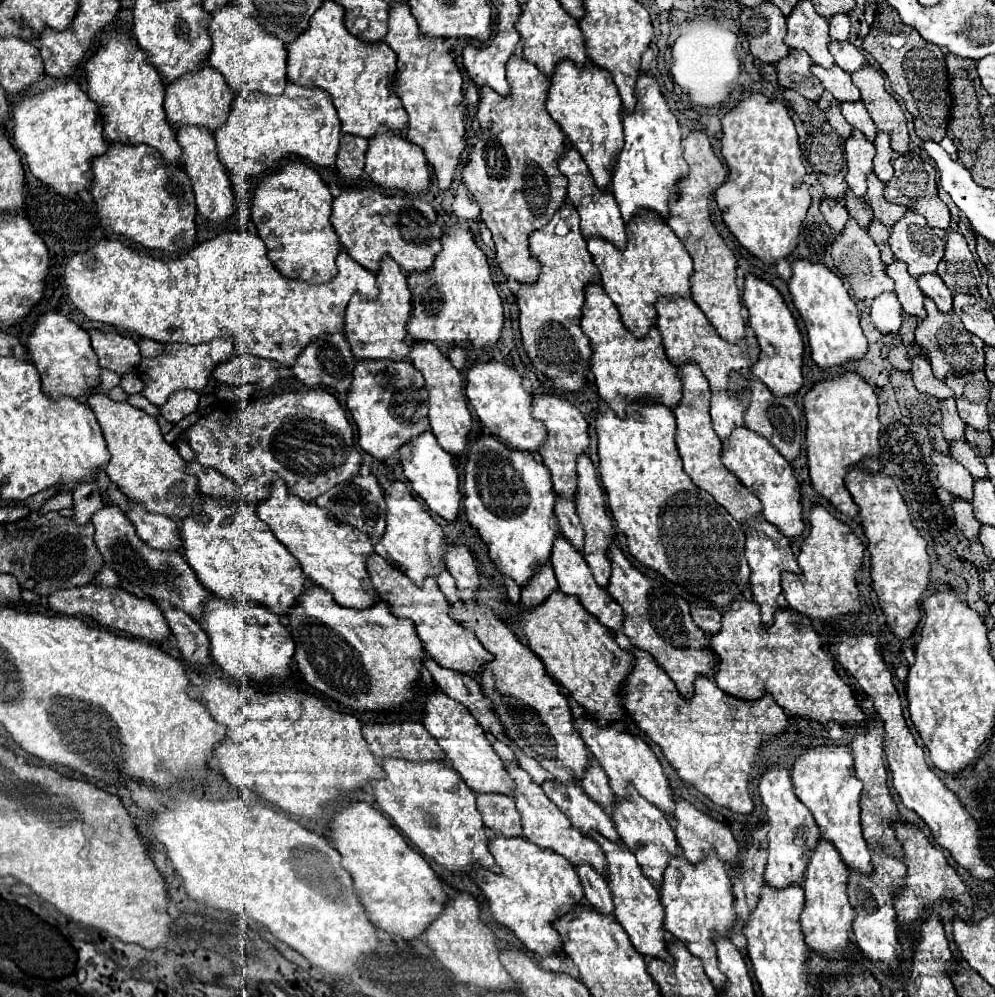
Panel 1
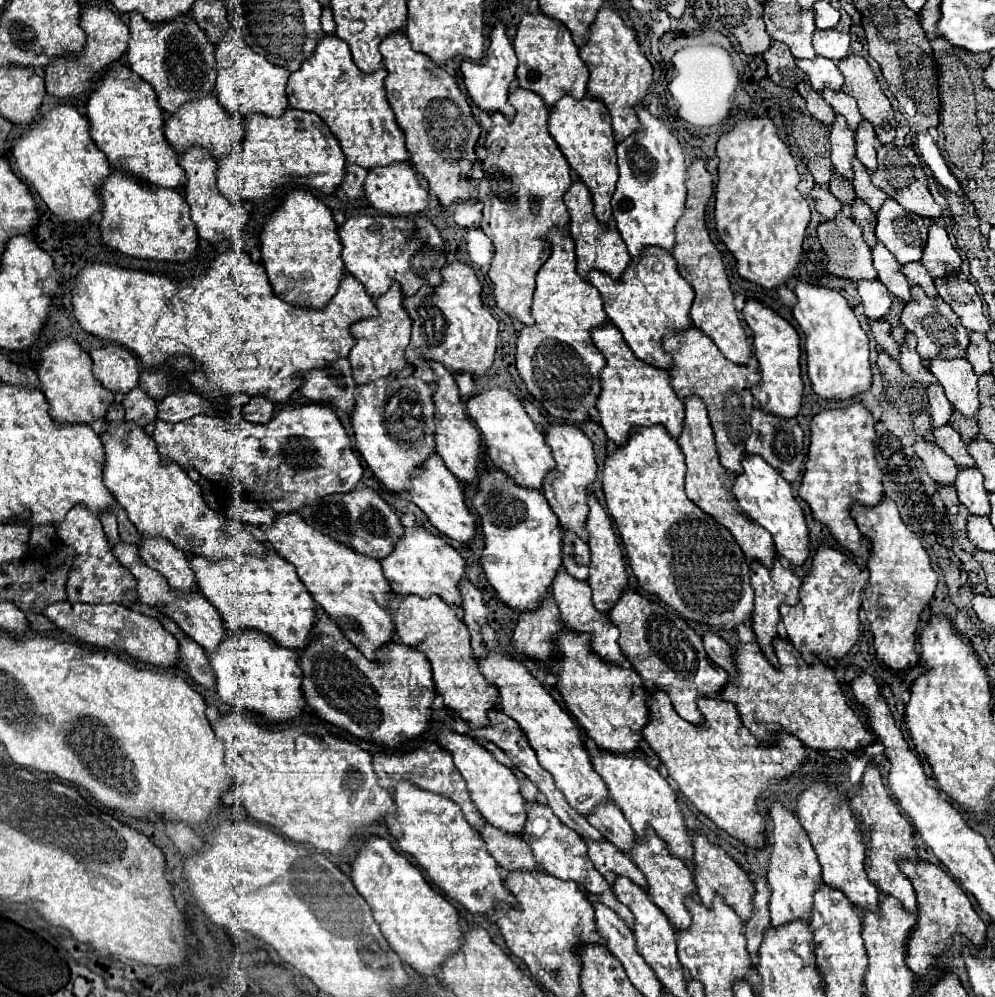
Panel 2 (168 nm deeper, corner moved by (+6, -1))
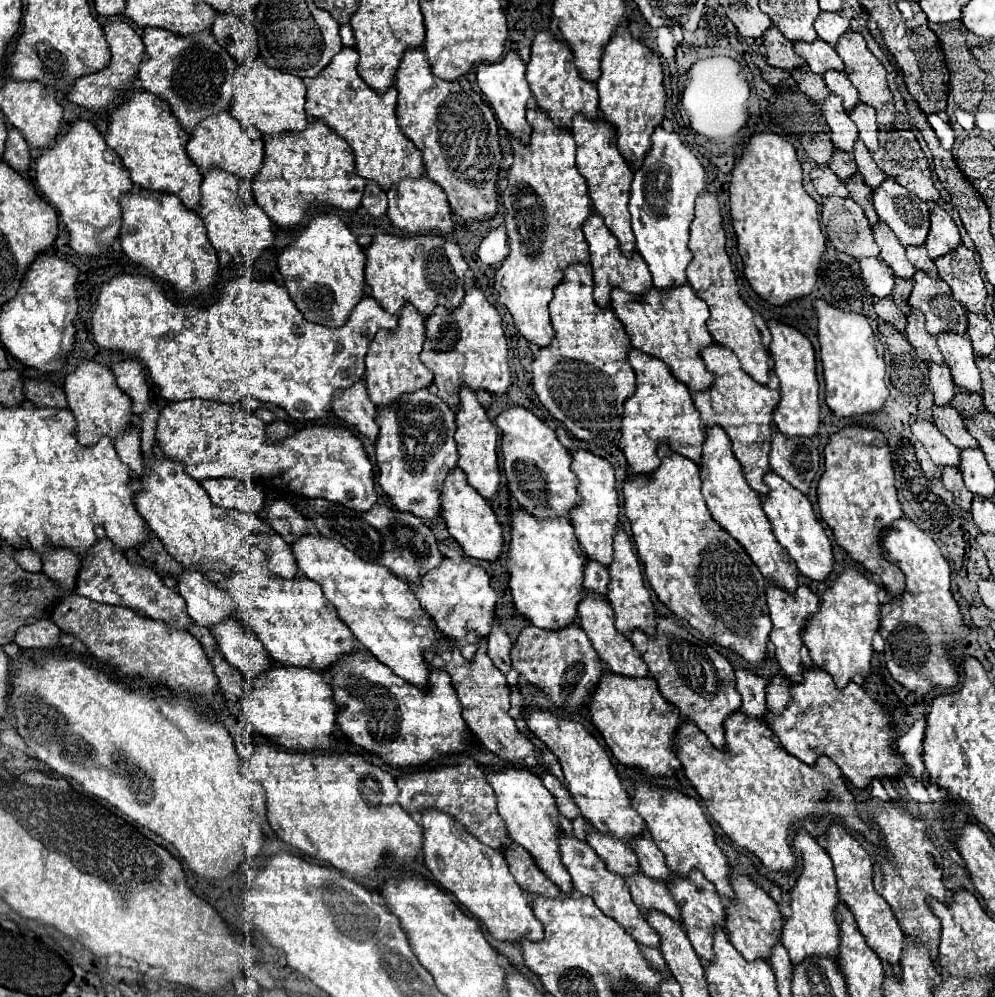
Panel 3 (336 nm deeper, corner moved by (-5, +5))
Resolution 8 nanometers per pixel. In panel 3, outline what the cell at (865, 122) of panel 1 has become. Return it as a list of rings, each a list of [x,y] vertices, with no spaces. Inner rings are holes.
[[[829,70],[829,72],[823,74],[823,78],[825,78],[827,88],[829,88],[833,94],[837,94],[837,96],[843,98],[843,106],[845,106],[847,112],[851,112],[857,104],[861,104],[857,88],[849,82],[849,78],[847,78],[845,74],[835,72],[835,70]]]

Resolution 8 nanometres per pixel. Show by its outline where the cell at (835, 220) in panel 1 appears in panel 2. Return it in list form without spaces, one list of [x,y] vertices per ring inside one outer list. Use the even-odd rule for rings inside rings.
[[[816,184],[816,186],[812,188],[812,192],[810,192],[810,198],[812,198],[816,210],[818,210],[826,220],[834,218],[834,216],[840,212],[840,208],[842,208],[842,204],[840,204],[840,202],[836,200],[836,196],[828,190],[828,186]]]

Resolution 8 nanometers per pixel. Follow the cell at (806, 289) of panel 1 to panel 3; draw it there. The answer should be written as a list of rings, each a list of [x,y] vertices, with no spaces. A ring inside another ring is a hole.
[[[827,300],[813,302],[819,318],[819,344],[821,344],[821,362],[825,374],[825,402],[827,406],[843,418],[861,416],[873,410],[879,410],[889,396],[885,386],[885,360],[879,348],[879,338],[873,332],[869,320],[851,310],[835,308]]]

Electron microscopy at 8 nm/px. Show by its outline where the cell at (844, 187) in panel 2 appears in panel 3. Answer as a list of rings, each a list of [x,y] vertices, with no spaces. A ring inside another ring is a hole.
[[[835,150],[835,156],[829,162],[829,168],[841,178],[841,180],[849,180],[857,174],[857,166],[855,166],[855,158],[853,154],[845,154],[841,150]]]

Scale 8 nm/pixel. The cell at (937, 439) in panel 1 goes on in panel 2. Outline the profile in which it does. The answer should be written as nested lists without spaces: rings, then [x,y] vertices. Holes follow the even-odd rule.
[[[920,412],[920,414],[914,418],[914,430],[916,430],[916,434],[920,434],[922,438],[932,440],[934,436],[932,436],[932,426],[930,426],[930,420],[928,420],[928,418],[930,418],[928,412]]]

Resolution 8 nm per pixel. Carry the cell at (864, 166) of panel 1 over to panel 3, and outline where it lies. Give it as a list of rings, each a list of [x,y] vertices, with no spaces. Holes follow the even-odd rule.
[[[831,94],[827,100],[823,100],[823,114],[827,118],[831,140],[833,144],[843,152],[853,152],[853,144],[859,138],[857,126],[853,120],[849,120],[849,114],[843,108],[843,100],[835,94]]]

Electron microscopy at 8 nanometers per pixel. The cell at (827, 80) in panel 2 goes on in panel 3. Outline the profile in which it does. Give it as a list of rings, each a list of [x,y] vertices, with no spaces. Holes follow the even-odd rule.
[[[815,40],[813,44],[795,44],[795,52],[805,58],[805,62],[809,64],[809,68],[817,74],[825,74],[827,70],[837,70],[843,72],[845,64],[841,60],[841,56],[835,52],[833,46],[825,44],[823,40]]]

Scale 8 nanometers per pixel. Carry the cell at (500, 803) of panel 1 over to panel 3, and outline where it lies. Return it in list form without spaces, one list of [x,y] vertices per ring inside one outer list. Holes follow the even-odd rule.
[[[513,842],[509,848],[505,848],[505,860],[509,864],[511,874],[515,876],[517,884],[523,890],[529,890],[533,894],[559,896],[557,892],[561,892],[561,890],[543,874],[543,870],[535,864],[533,856],[523,846]]]

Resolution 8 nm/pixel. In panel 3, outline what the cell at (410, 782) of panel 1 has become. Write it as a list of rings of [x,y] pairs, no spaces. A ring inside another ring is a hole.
[[[437,808],[421,810],[421,828],[425,866],[445,890],[455,894],[459,904],[485,922],[495,938],[521,940],[527,936],[529,940],[541,940],[543,928],[531,910],[531,894],[515,882],[501,850],[479,842],[459,820]]]

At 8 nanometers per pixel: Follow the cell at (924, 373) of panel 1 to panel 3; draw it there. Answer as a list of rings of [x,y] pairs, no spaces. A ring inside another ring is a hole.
[[[911,310],[911,316],[907,318],[907,328],[905,328],[905,336],[909,340],[909,344],[915,348],[917,356],[923,362],[933,362],[933,364],[943,364],[943,356],[935,344],[935,338],[929,336],[927,328],[925,328],[925,316],[917,310]]]

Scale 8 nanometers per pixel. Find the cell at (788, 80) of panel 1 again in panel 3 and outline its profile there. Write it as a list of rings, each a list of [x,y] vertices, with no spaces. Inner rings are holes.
[[[771,26],[765,32],[763,46],[767,50],[767,64],[771,64],[775,68],[783,68],[783,70],[791,72],[791,70],[797,70],[805,64],[805,60],[795,54],[793,42],[789,42],[775,26]]]

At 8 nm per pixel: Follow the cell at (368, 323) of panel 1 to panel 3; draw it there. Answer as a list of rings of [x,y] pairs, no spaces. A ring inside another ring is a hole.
[[[403,304],[399,314],[397,328],[391,330],[379,330],[373,338],[369,352],[365,356],[365,382],[367,392],[377,406],[387,406],[393,400],[397,400],[405,392],[413,392],[423,386],[431,386],[433,372],[419,360],[419,352],[425,340],[425,318],[419,314],[419,310],[413,304]]]

